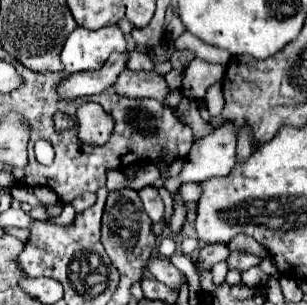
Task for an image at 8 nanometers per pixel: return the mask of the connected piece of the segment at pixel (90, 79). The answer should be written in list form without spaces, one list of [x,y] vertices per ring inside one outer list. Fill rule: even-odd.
[[[114,52],[104,62],[104,68],[100,68],[96,72],[76,72],[76,74],[70,74],[68,78],[60,80],[56,86],[56,94],[60,100],[76,100],[82,96],[100,94],[116,82],[118,74],[124,68],[126,68],[126,54]]]

